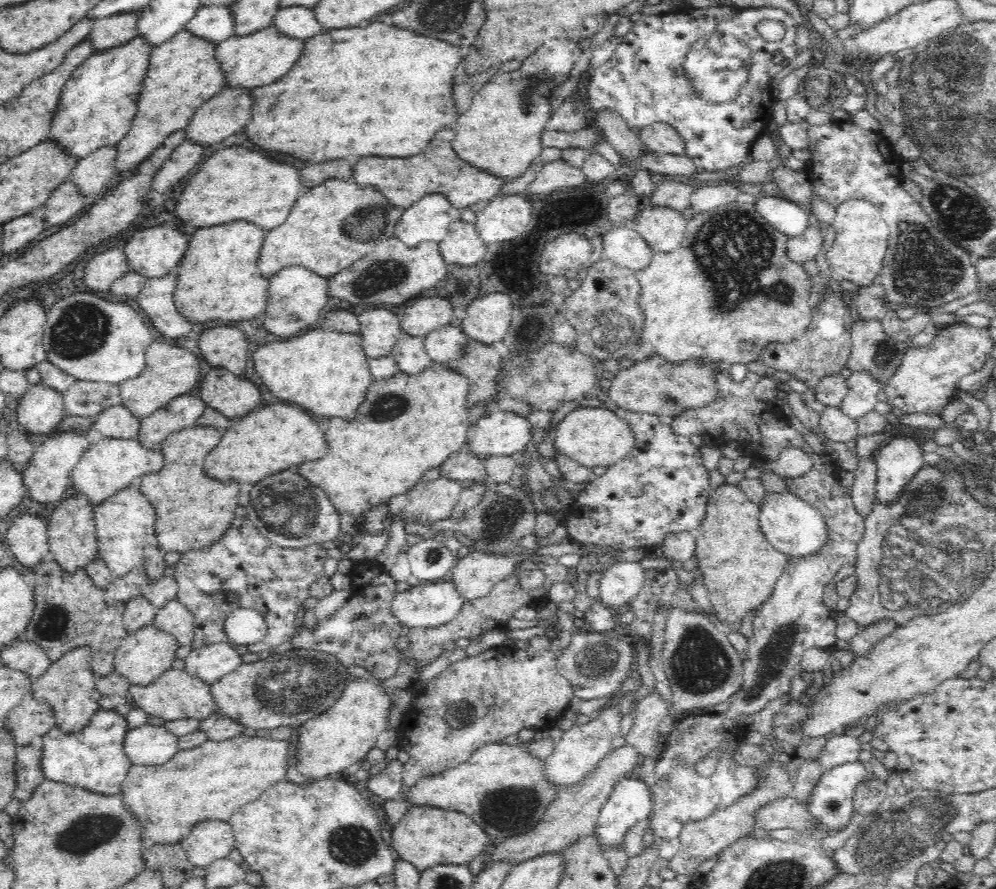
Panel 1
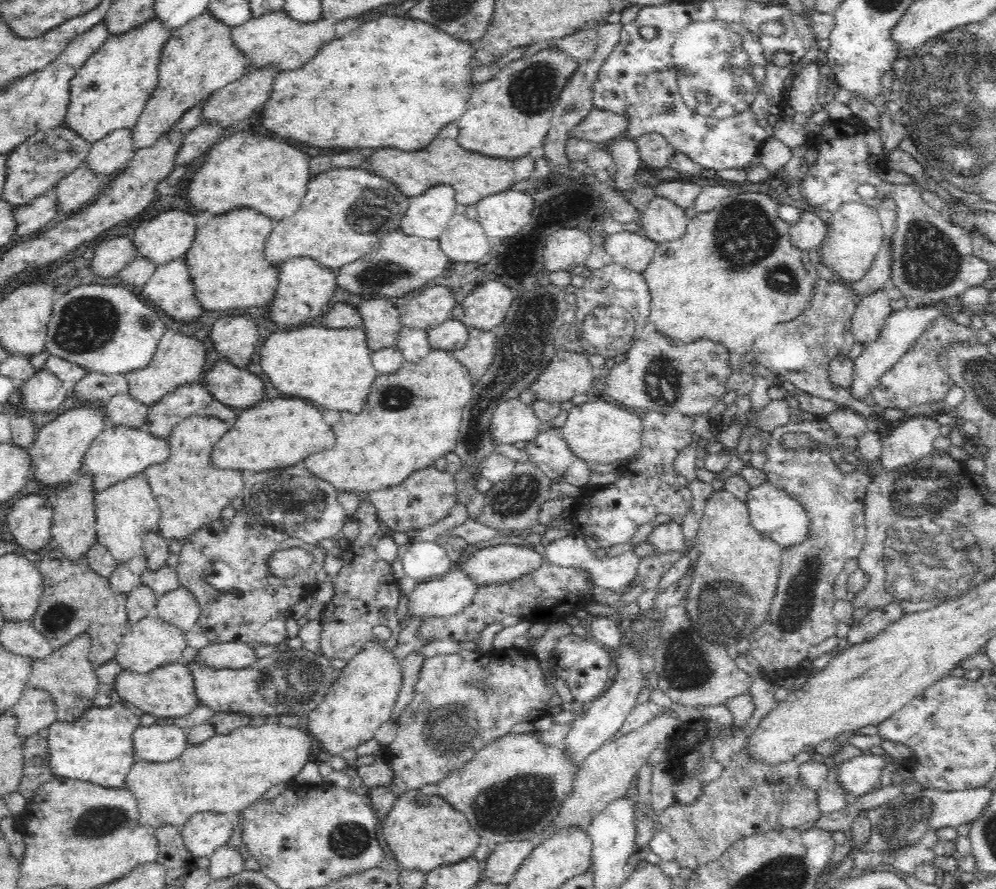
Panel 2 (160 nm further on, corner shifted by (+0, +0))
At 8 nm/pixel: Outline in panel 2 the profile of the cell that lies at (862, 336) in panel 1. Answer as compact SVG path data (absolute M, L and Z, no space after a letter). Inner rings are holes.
M876 292L876 294L866 297L857 300L858 306L851 323L851 333L854 340L864 348L870 346L872 342L880 340L884 324L893 314L890 299L883 292Z

